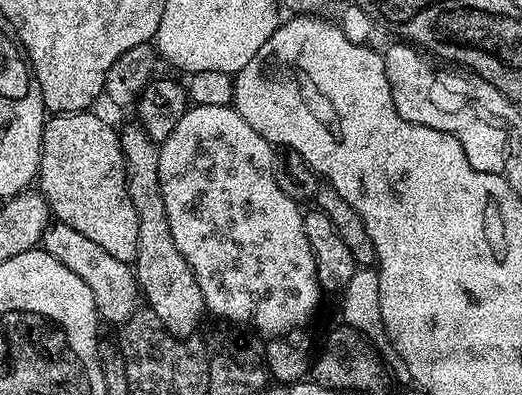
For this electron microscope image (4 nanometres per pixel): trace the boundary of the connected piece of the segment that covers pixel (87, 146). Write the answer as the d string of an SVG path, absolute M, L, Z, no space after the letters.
M89 110L63 111L47 118L42 130L42 152L37 190L46 198L55 220L96 241L116 261L133 264L138 222L136 205L128 197L122 140L98 115Z

